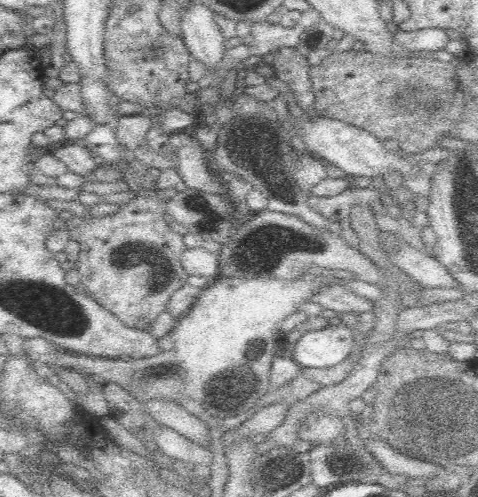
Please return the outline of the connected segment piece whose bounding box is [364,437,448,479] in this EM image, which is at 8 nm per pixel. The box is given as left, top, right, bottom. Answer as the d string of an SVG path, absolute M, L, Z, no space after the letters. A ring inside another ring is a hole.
M367 438L364 447L382 465L389 478L396 474L402 474L409 479L426 479L448 470L446 466L438 466L438 464L430 464L424 460L404 456L404 454L400 454L398 449L390 446L382 439Z

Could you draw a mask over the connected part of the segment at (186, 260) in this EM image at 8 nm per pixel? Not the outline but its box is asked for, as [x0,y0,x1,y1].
[181,241,223,281]

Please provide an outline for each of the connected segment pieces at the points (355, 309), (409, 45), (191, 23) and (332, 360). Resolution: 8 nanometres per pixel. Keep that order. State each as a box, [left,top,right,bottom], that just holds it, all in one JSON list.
[[312,284,374,313],[394,27,450,55],[180,1,225,71],[291,322,353,368]]

